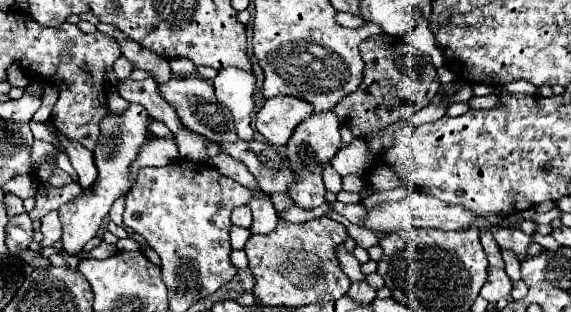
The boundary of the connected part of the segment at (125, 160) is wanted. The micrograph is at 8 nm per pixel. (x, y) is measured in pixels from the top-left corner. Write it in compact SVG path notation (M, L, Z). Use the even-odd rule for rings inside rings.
M130 103L126 111L120 115L108 113L100 121L100 137L94 147L94 165L98 169L98 179L94 181L92 187L84 189L78 197L68 201L58 209L60 221L62 221L62 247L64 251L82 251L82 247L98 233L102 219L108 215L112 203L118 197L124 197L130 193L132 183L130 183L130 165L136 161L142 143L148 139L150 131L150 115L146 109L138 103Z

